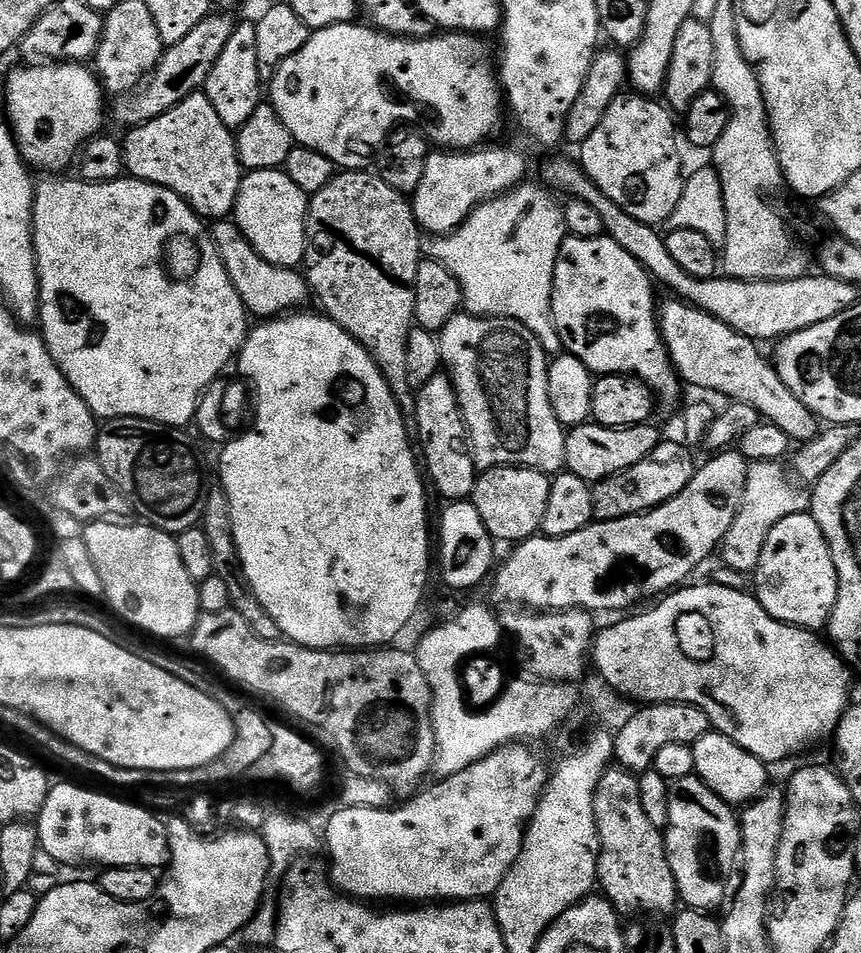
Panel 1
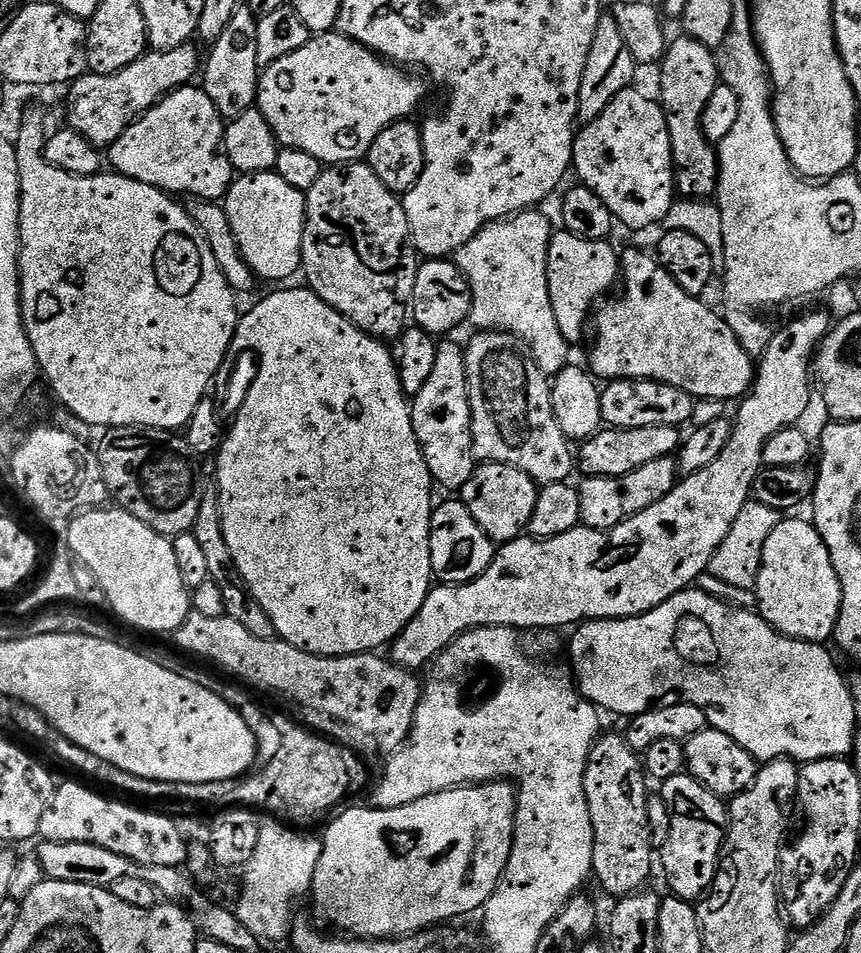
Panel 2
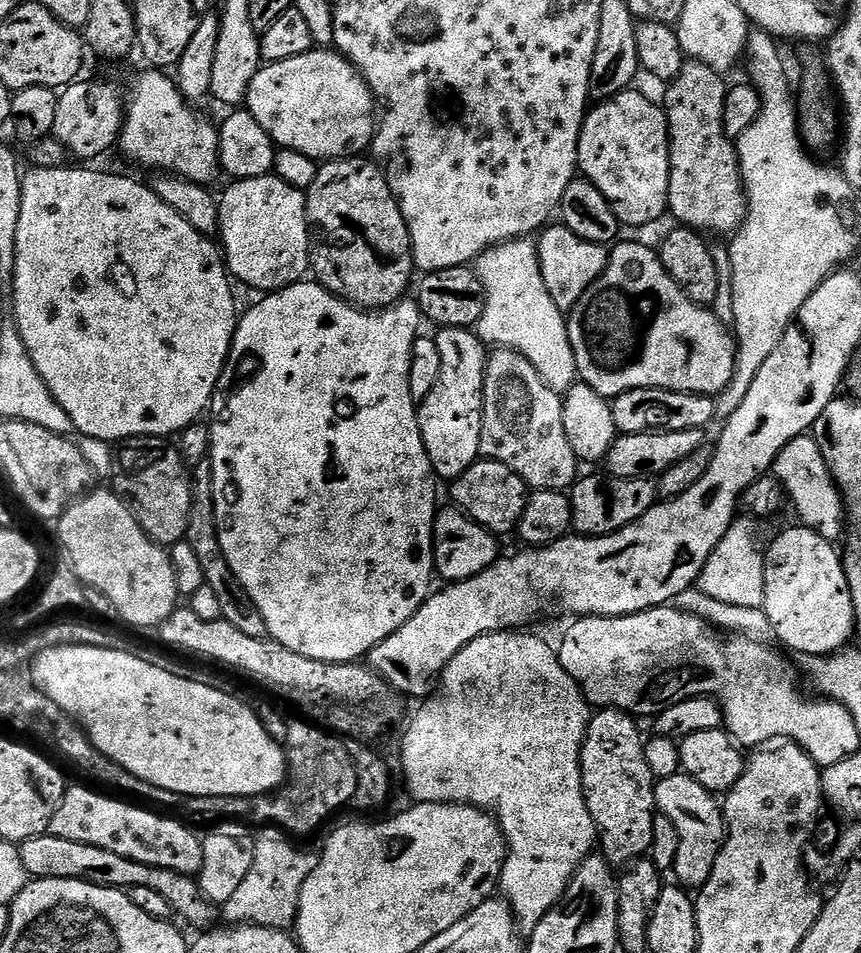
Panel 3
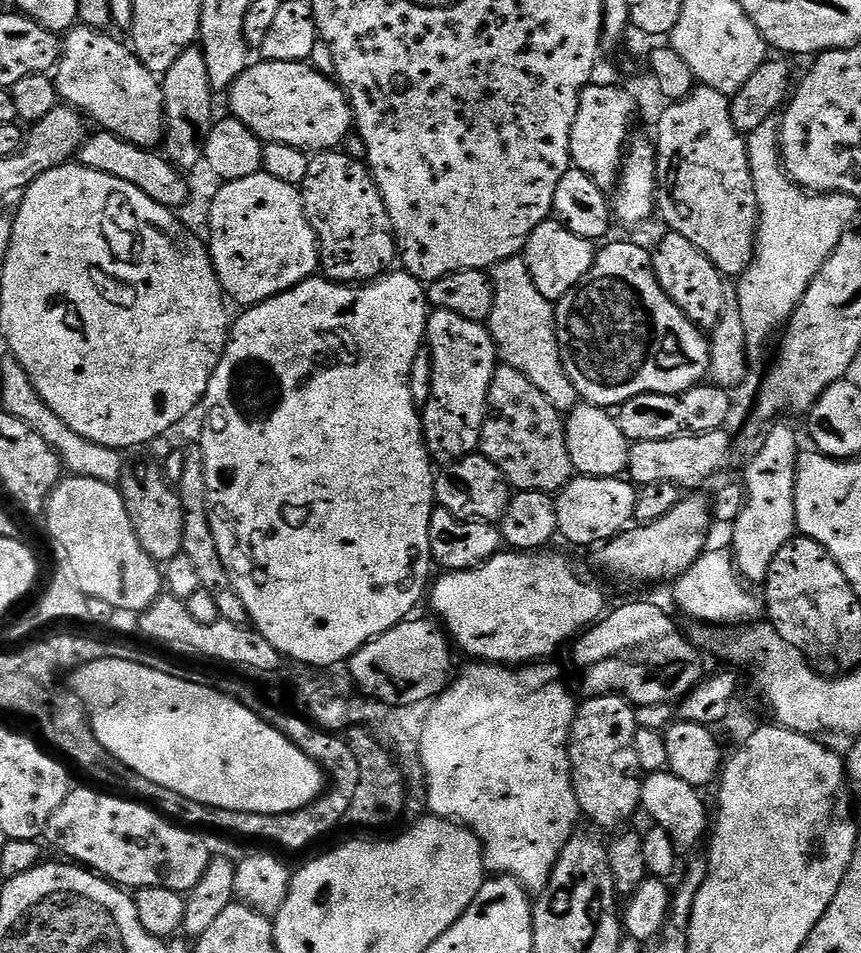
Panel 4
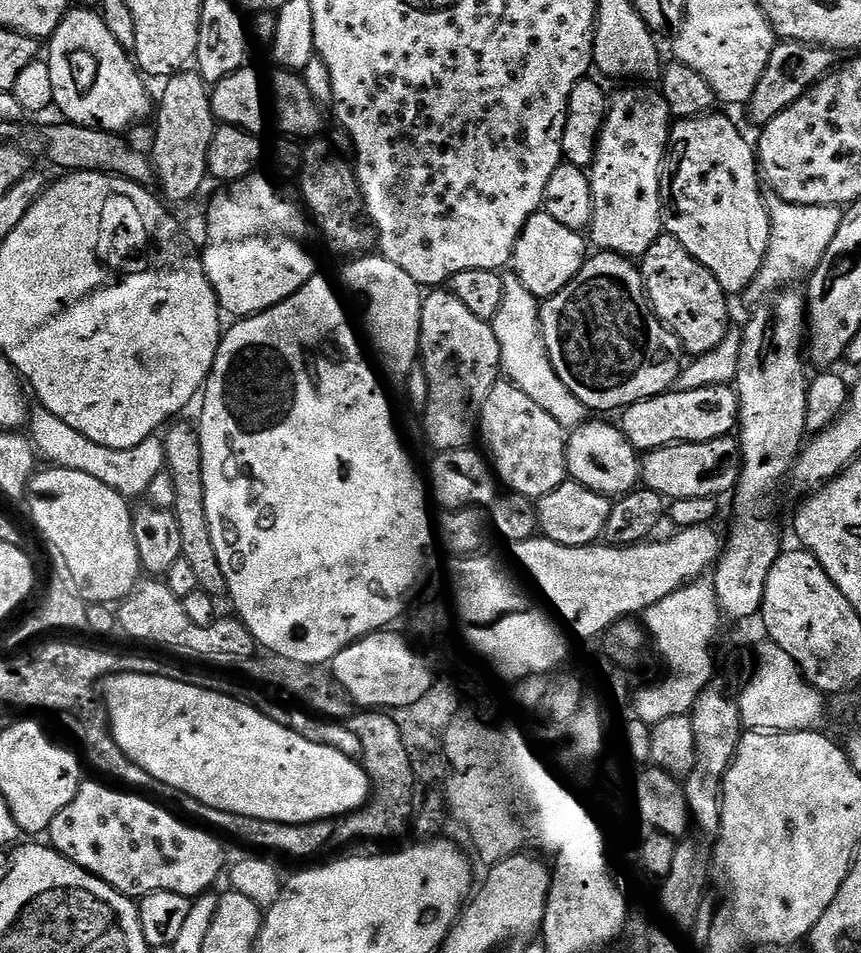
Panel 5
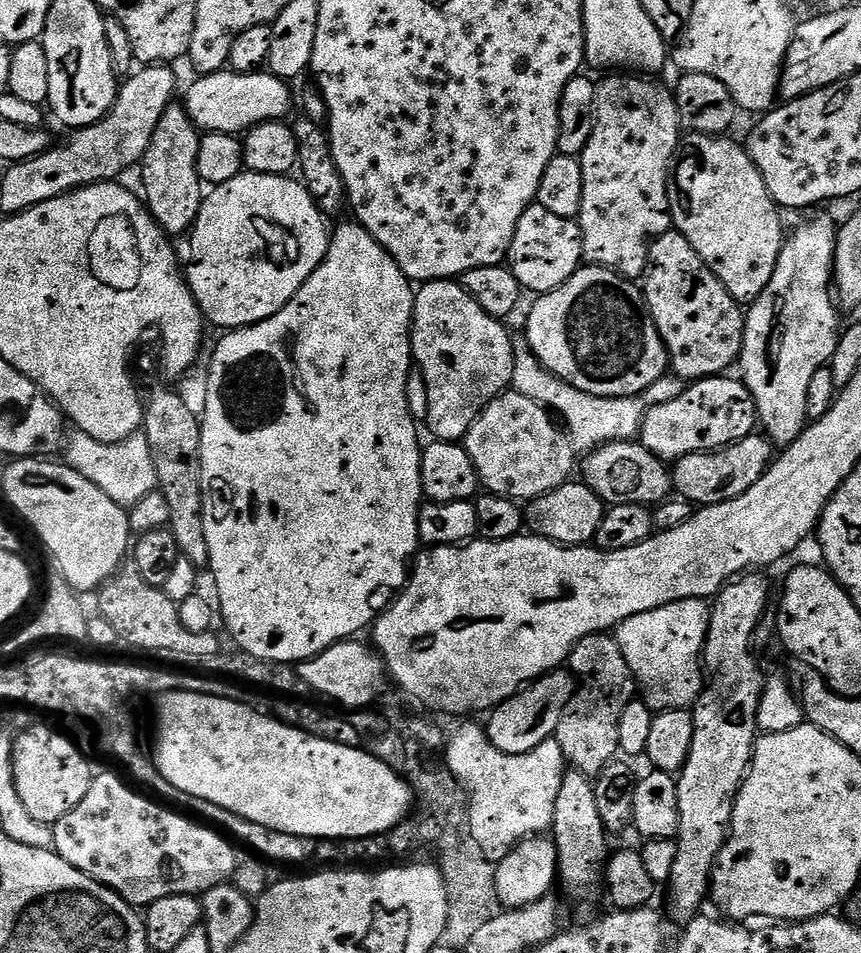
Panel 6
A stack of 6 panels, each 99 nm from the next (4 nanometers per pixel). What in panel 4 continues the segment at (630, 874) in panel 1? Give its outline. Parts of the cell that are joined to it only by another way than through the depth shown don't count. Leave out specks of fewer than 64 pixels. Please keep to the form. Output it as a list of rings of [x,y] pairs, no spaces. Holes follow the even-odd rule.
[[[619,694],[587,697],[576,709],[576,717],[568,735],[568,761],[572,767],[572,785],[581,813],[585,817],[589,816],[597,824],[593,824],[597,829],[619,829],[619,824],[630,819],[636,808],[638,812],[641,807],[640,795],[644,781],[638,762],[638,750],[634,750],[637,727],[636,708]]]

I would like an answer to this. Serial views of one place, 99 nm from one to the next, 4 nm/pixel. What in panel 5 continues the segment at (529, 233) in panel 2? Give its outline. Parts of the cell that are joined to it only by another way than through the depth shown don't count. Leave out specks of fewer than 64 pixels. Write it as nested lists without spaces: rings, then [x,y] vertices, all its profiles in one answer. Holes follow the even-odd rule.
[[[514,274],[504,276],[504,294],[502,306],[496,317],[490,321],[500,347],[500,366],[503,375],[511,384],[516,384],[522,394],[534,398],[546,414],[550,414],[565,430],[579,428],[589,419],[589,409],[582,401],[570,394],[570,386],[558,378],[558,370],[550,362],[550,354],[546,350],[544,330],[540,326],[541,301]]]

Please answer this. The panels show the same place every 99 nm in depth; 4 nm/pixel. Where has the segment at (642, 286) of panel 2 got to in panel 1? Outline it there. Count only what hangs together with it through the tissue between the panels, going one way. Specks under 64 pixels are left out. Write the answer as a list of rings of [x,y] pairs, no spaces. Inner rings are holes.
[[[668,298],[668,301],[661,303],[658,308],[658,319],[660,321],[660,337],[664,339],[664,347],[668,350],[668,356],[676,367],[676,374],[685,385],[693,384],[696,388],[705,388],[708,392],[717,392],[720,396],[729,396],[729,401],[745,403],[754,406],[754,409],[767,423],[778,426],[782,434],[786,434],[789,441],[805,442],[815,439],[818,433],[818,418],[794,394],[790,394],[790,386],[782,382],[775,367],[759,352],[757,341],[738,334],[726,322],[706,314],[700,308],[692,304],[685,304],[679,298]]]

